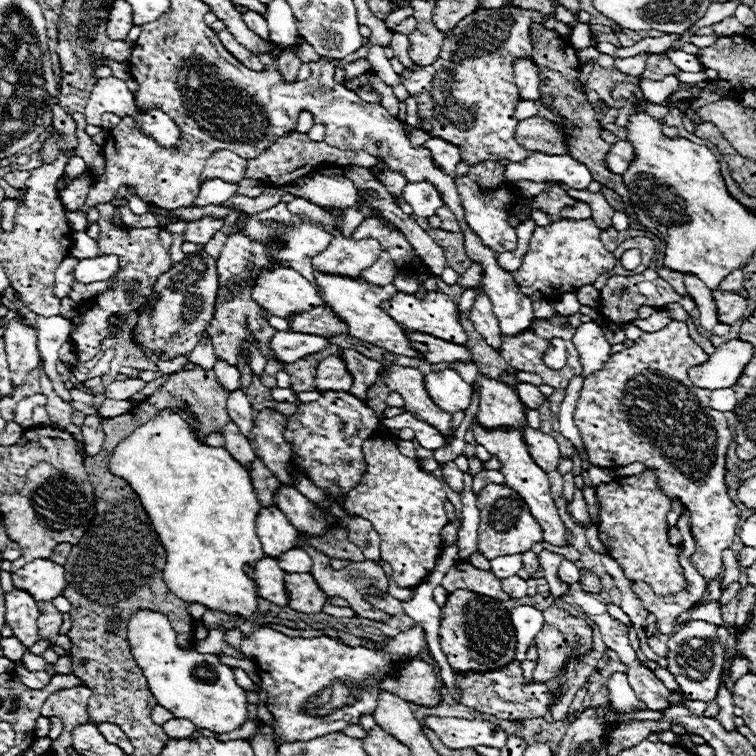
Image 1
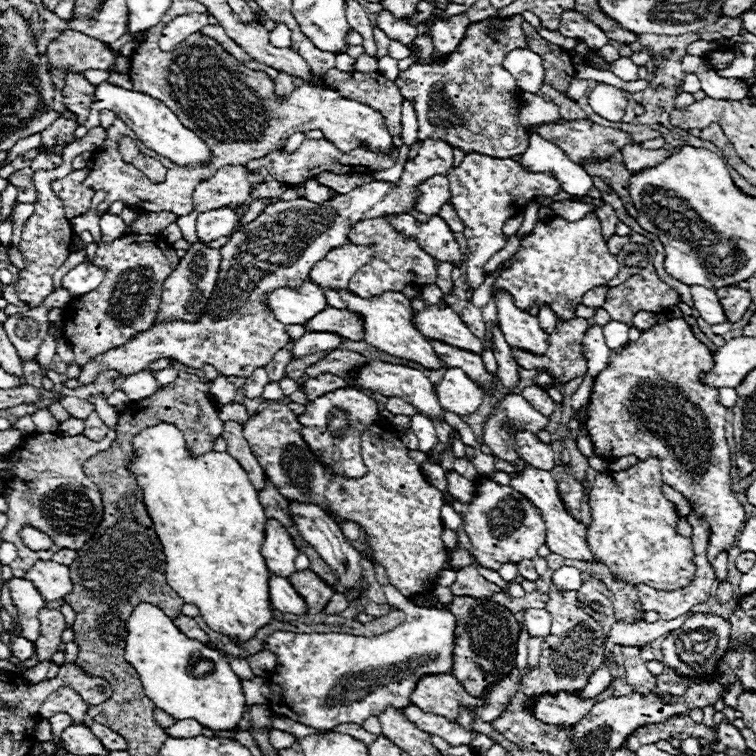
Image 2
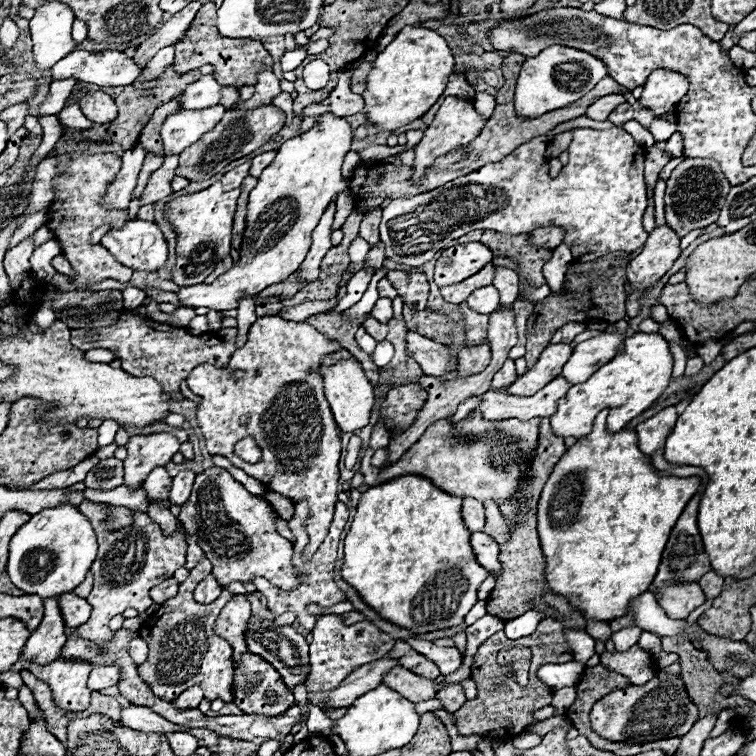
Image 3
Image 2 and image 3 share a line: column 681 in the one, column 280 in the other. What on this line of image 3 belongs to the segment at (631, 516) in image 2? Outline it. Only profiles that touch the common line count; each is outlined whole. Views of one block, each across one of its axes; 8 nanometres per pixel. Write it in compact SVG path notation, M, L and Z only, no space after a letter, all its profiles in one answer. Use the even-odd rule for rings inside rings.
M212 466L196 476L192 494L182 506L178 520L196 538L222 586L232 582L250 584L256 576L262 576L282 590L298 588L300 574L292 566L292 542L276 532L278 514L274 506L262 496L250 494L224 468Z

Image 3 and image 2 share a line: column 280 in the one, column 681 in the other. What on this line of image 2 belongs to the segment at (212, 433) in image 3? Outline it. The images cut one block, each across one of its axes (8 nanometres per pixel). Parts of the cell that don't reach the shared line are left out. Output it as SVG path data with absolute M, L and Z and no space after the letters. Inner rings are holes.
M668 318L662 324L644 330L636 342L630 342L622 352L618 352L606 370L596 376L590 392L588 418L584 428L592 440L594 454L602 456L608 462L614 462L622 456L636 456L638 460L660 458L662 482L680 492L692 506L694 512L702 514L710 526L710 540L706 548L708 562L714 562L722 550L728 550L736 536L740 534L746 514L742 504L736 500L730 488L730 450L726 442L726 408L718 404L718 388L700 384L698 374L712 368L712 352L696 340L688 322L684 318Z

